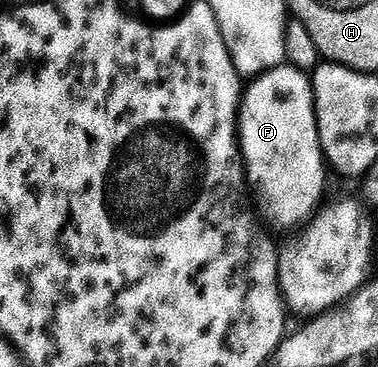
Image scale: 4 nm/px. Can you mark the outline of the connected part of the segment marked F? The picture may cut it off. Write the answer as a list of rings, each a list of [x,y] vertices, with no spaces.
[[[289,63],[278,65],[267,73],[259,73],[245,86],[239,132],[240,148],[256,198],[257,212],[275,230],[292,229],[309,222],[323,202],[322,192],[326,189],[328,174],[318,138],[311,78]]]

